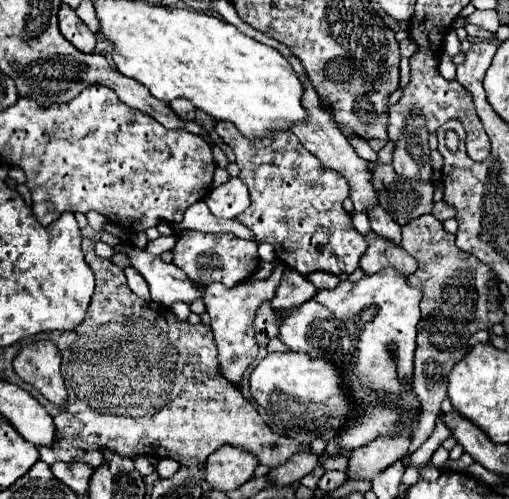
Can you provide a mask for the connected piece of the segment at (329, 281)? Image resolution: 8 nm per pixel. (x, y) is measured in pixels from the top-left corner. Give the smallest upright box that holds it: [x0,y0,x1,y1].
[307,272,339,290]

